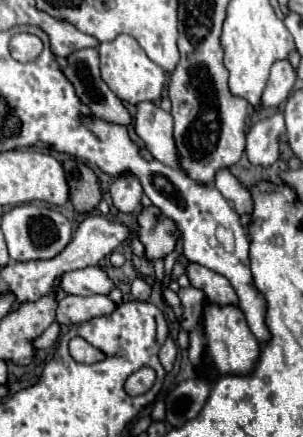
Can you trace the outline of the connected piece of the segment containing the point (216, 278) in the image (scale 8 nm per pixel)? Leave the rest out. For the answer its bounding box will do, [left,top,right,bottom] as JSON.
[186,263,238,307]

